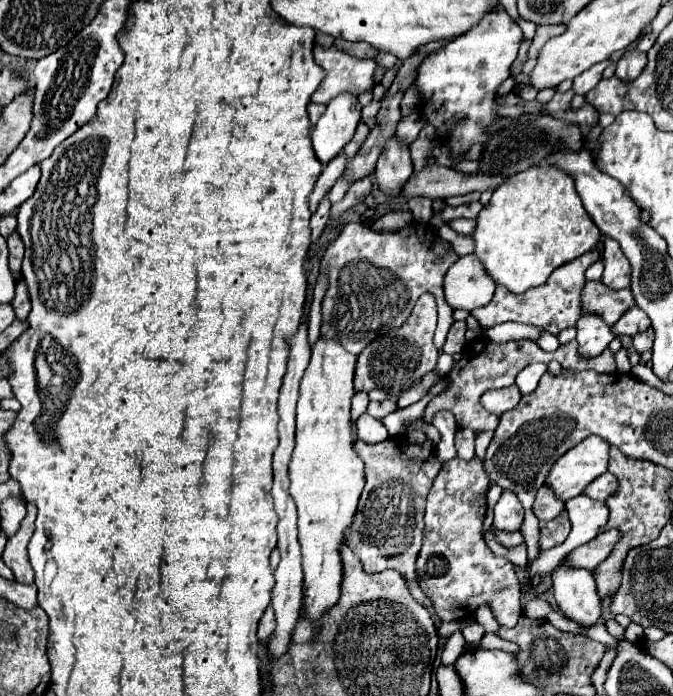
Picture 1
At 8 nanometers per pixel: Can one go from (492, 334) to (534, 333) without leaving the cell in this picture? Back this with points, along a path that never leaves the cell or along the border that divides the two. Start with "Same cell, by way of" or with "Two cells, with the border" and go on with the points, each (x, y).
Same cell, by way of (513, 331)

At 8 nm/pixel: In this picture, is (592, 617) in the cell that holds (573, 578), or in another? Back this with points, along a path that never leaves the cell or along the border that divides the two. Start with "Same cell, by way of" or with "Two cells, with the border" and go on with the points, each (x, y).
Same cell, by way of (593, 616)

